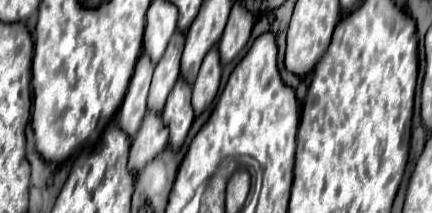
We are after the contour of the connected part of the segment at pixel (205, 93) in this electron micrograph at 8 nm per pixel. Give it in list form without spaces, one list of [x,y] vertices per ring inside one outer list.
[[[213,45],[199,69],[199,75],[193,83],[193,109],[195,113],[203,113],[211,101],[215,99],[217,91],[219,91],[219,81],[221,81],[221,63],[219,63],[219,53],[217,53],[217,45]]]

